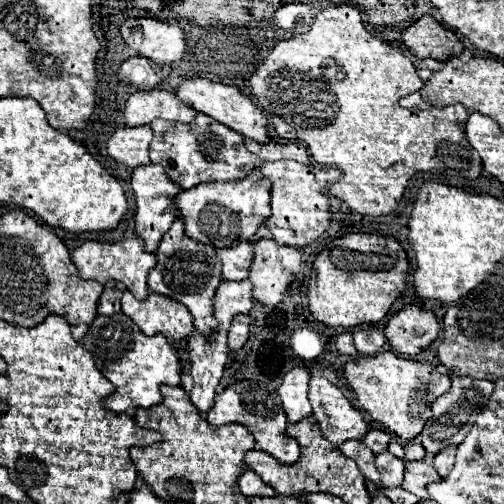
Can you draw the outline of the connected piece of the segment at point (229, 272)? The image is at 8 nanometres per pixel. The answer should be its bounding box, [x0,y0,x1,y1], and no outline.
[218,242,252,280]

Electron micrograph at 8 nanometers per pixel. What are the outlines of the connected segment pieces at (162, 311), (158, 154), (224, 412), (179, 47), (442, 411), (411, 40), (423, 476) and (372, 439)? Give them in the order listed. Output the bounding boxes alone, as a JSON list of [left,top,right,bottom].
[[122,290,194,342],[150,114,262,188],[206,380,300,464],[120,18,184,64],[420,376,494,456],[402,16,464,62],[402,458,440,498],[362,428,392,454]]

